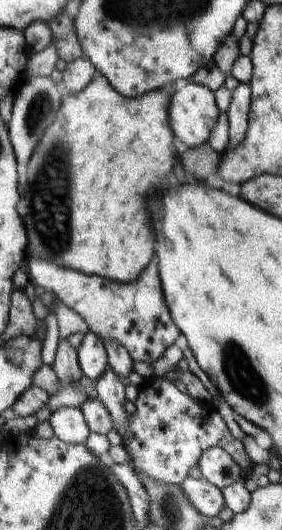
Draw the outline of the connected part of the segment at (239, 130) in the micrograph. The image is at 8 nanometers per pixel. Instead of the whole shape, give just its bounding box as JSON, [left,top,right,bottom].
[227,83,250,148]

